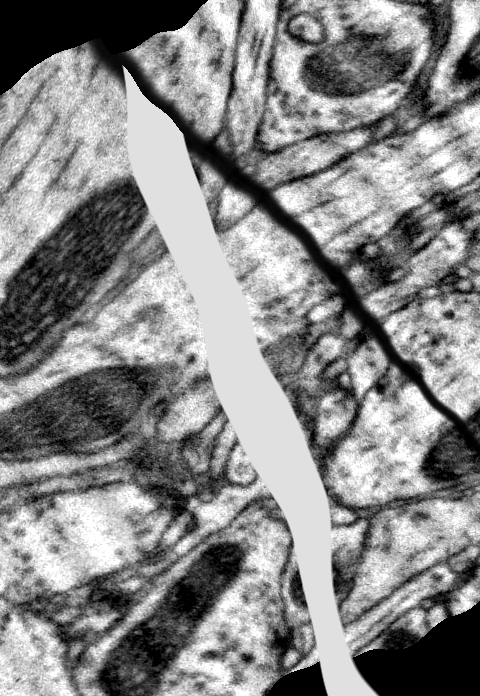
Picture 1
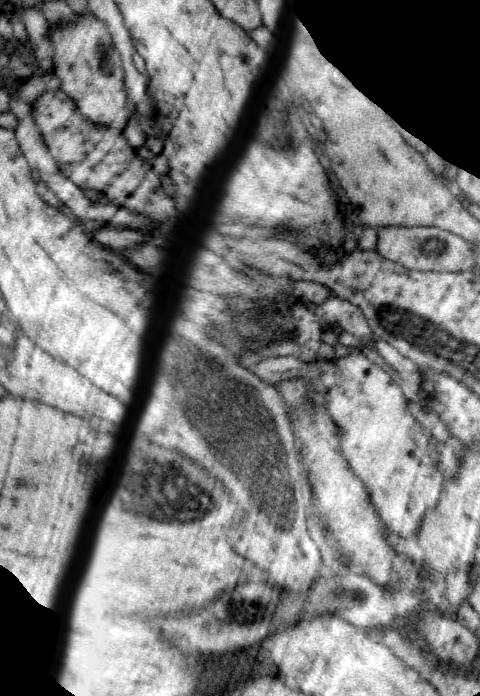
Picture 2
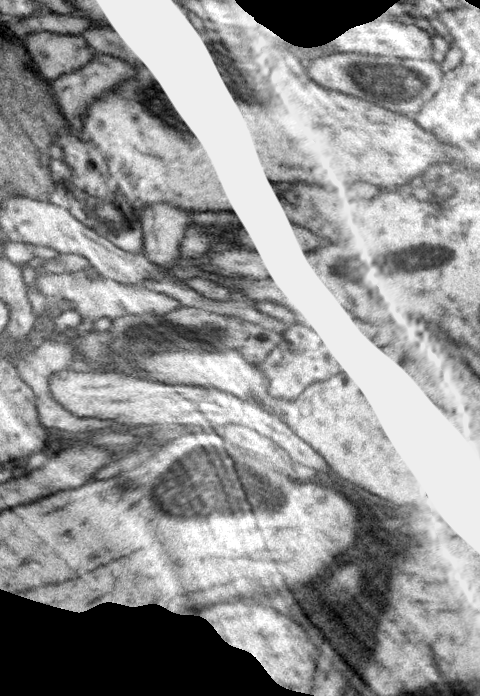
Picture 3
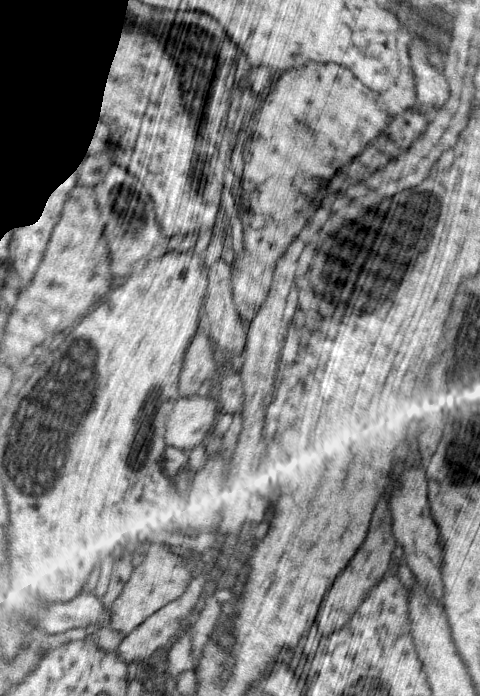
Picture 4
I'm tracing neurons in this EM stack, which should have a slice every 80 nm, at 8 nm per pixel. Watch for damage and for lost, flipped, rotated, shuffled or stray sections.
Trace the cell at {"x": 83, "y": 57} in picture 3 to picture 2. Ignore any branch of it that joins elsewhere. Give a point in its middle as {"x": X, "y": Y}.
{"x": 231, "y": 2}

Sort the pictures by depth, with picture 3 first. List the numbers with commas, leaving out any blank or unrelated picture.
3, 4, 1, 2

